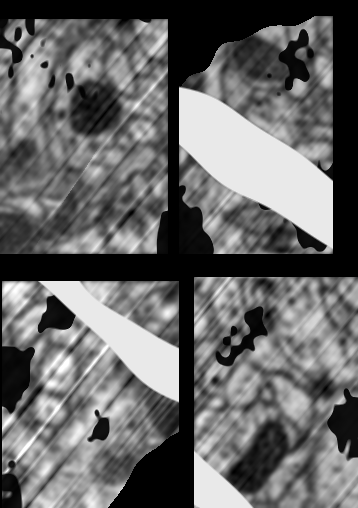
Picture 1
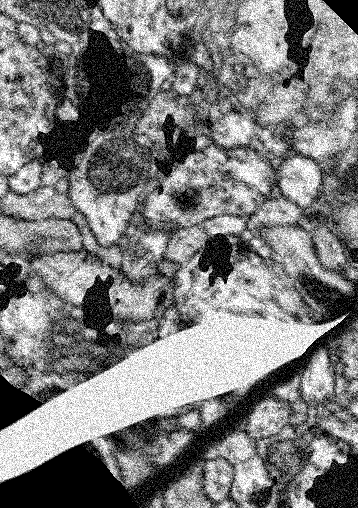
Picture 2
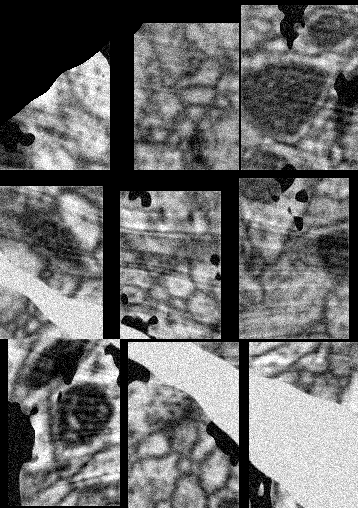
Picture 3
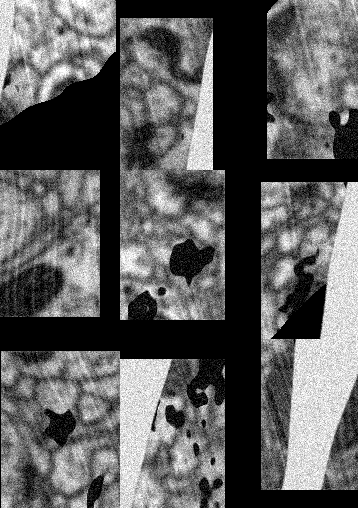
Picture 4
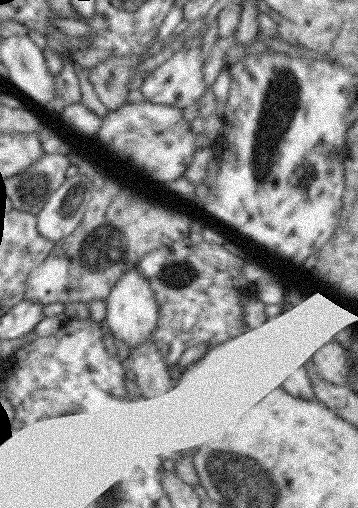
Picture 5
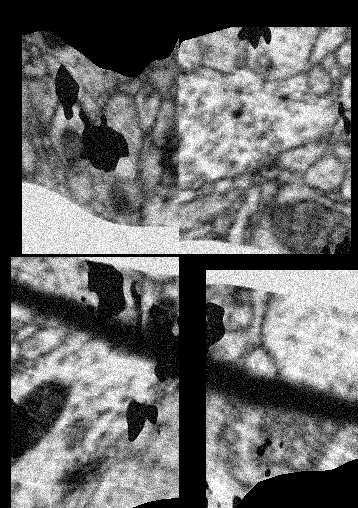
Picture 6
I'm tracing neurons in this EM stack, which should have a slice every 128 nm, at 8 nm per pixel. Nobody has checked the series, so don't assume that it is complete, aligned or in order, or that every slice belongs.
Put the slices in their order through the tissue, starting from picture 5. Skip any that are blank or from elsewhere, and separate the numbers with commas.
5, 6, 1, 4, 2, 3

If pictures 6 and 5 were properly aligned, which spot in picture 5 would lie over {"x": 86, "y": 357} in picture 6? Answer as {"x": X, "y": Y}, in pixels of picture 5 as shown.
{"x": 241, "y": 204}

